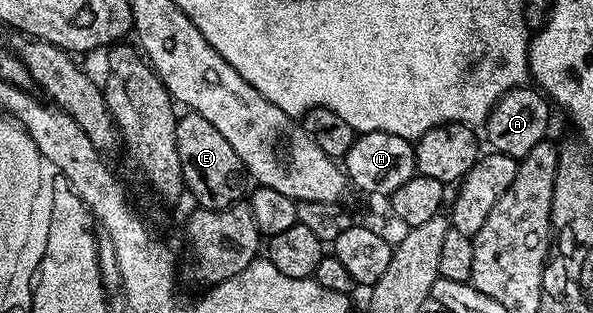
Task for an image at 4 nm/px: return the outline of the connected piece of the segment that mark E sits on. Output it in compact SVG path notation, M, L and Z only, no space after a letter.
M187 111L178 116L176 126L176 146L182 163L182 183L187 193L191 192L203 208L228 208L239 203L238 200L247 195L246 180L248 173L244 162L240 162L240 154L228 146L228 142L208 122L208 118L200 118L200 114Z

